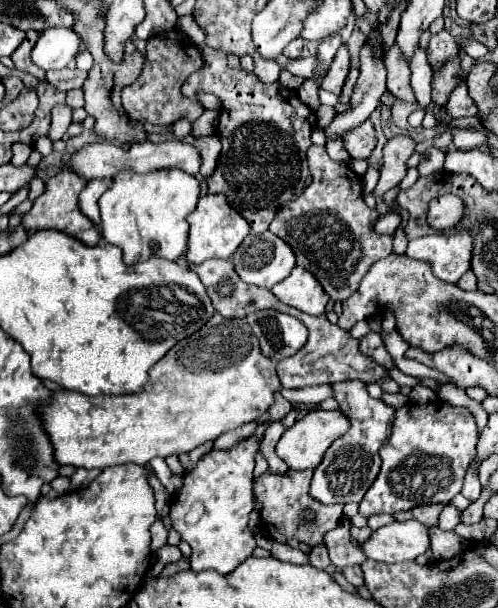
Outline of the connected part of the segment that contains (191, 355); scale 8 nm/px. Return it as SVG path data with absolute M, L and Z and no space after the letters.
M218 313L200 331L178 341L148 375L150 379L144 389L134 395L90 397L66 389L52 391L50 405L44 403L38 409L38 417L52 443L54 461L58 465L104 469L122 463L148 465L154 457L182 455L248 421L258 421L272 405L274 393L282 387L276 375L276 363L262 355L250 325L244 319L224 319Z

